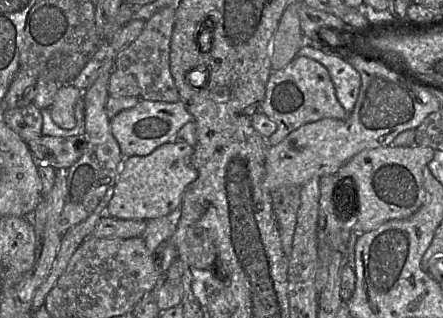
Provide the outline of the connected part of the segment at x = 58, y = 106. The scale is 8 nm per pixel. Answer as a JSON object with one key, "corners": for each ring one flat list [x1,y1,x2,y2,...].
{"corners":[[72,83,62,86,56,93,49,107,51,117,56,125,63,129,73,129,76,125,75,106,83,98,83,91]]}

